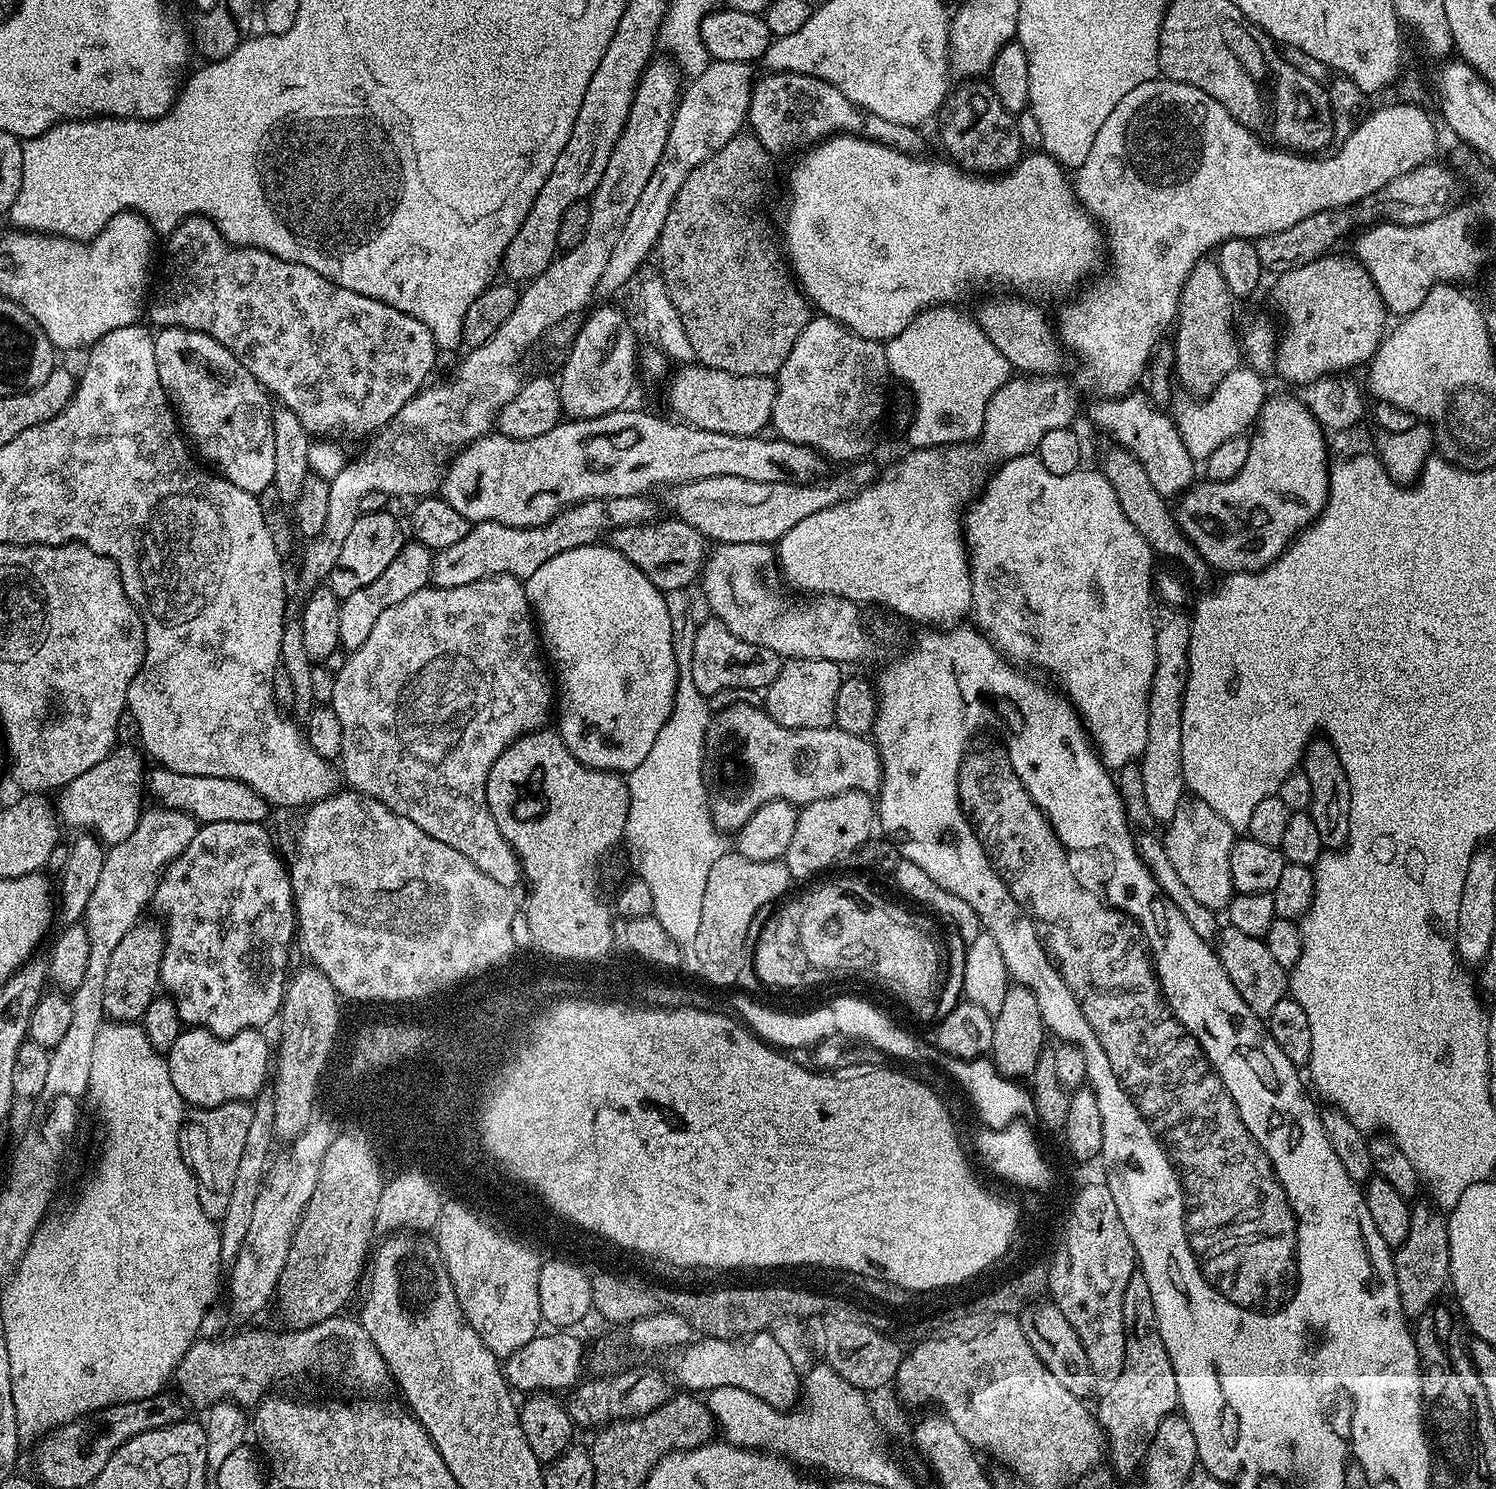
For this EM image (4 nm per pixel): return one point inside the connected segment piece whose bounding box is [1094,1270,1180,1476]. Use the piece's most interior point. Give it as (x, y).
(1133, 1406)

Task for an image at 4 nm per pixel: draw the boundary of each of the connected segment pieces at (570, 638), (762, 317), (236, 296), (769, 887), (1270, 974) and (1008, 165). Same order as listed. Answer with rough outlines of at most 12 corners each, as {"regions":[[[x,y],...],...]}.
{"regions":[[[604,542],[523,581],[578,762],[674,706],[665,593]],[[730,138],[666,214],[658,271],[696,360],[775,377],[808,297]],[[206,216],[146,316],[229,348],[309,434],[399,417],[430,330]],[[728,850],[706,878],[690,946],[735,985],[758,910],[793,884],[783,860]],[[1221,927],[1214,947],[1242,1002],[1267,1018],[1289,973],[1261,937]],[[987,83],[943,109],[947,159],[989,177],[1019,162],[1016,116]]]}

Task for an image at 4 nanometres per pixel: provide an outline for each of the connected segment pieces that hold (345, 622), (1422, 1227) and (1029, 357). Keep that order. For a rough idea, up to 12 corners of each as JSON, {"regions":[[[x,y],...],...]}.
{"regions":[[[415,542],[343,597],[338,638],[358,650],[374,622],[429,587],[433,553]],[[1411,1209],[1395,1249],[1404,1315],[1437,1303],[1450,1277],[1448,1222]],[[1004,294],[980,329],[1020,374],[1052,374],[1061,345],[1038,309]]]}

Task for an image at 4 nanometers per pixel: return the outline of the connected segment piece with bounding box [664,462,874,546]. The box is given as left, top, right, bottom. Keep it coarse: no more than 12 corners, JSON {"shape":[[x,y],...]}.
{"shape":[[868,462],[815,482],[702,478],[664,500],[705,541],[775,545],[871,484]]}

